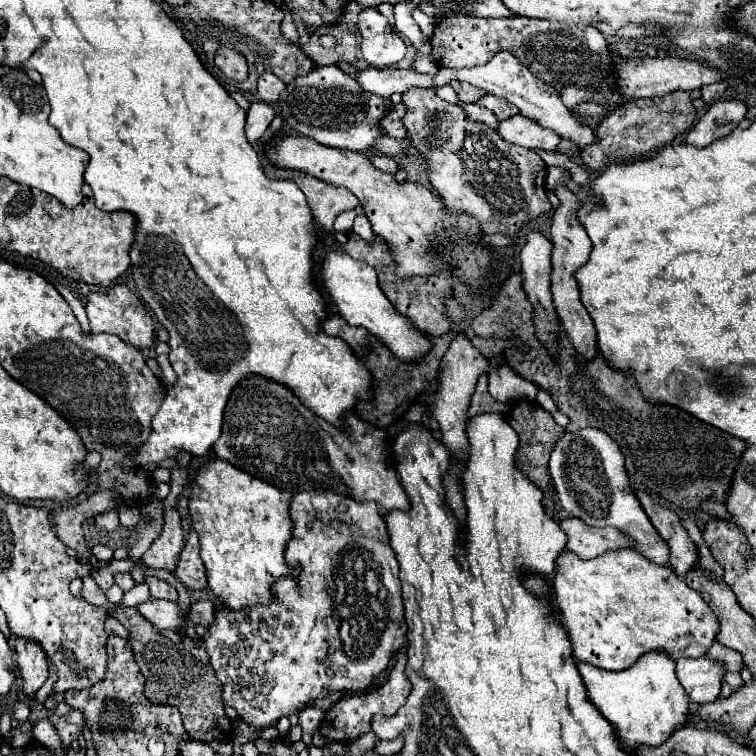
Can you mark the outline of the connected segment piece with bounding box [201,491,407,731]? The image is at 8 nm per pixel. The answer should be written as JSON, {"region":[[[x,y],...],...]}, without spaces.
{"region":[[[303,491],[303,493],[293,495],[289,515],[291,515],[291,523],[293,523],[293,537],[287,543],[285,561],[291,569],[297,567],[299,573],[285,575],[285,579],[277,579],[277,583],[273,583],[273,599],[277,599],[277,603],[271,603],[265,607],[247,607],[245,611],[233,611],[231,607],[223,605],[223,609],[215,611],[215,625],[211,625],[207,629],[207,633],[201,637],[205,643],[205,651],[209,655],[209,663],[213,665],[215,675],[223,685],[221,697],[223,697],[225,705],[233,707],[237,711],[237,715],[255,731],[273,727],[281,717],[297,715],[311,701],[323,699],[329,693],[367,689],[389,667],[393,655],[407,645],[407,623],[405,623],[405,615],[403,615],[399,563],[395,559],[395,551],[389,547],[387,523],[383,519],[381,507],[377,507],[377,503],[359,503],[355,499],[347,499],[347,497],[331,493],[331,491]]]}

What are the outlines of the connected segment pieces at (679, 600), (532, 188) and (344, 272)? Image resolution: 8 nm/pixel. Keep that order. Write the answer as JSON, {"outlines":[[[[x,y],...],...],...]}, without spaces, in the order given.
{"outlines":[[[[635,549],[607,551],[587,561],[579,559],[571,551],[563,551],[557,559],[555,601],[561,611],[561,621],[571,635],[573,657],[607,671],[629,669],[641,655],[649,651],[667,653],[671,659],[701,657],[707,653],[719,631],[717,615],[697,591],[687,587],[683,577],[673,573],[669,567],[643,559],[643,555]]],[[[409,89],[403,95],[403,105],[405,115],[401,121],[407,129],[407,135],[411,137],[411,143],[417,149],[419,157],[425,159],[425,165],[429,169],[427,177],[431,185],[441,195],[441,199],[449,203],[447,207],[451,211],[463,211],[473,215],[481,223],[483,233],[503,233],[511,237],[515,237],[515,233],[531,219],[551,211],[551,203],[547,199],[545,189],[547,165],[533,149],[503,141],[495,129],[469,119],[461,105],[443,101],[433,89]]],[[[329,253],[323,263],[323,285],[327,293],[333,297],[339,307],[341,317],[353,327],[365,327],[371,335],[375,335],[399,361],[419,361],[431,351],[431,339],[427,333],[419,331],[409,323],[407,317],[395,311],[391,301],[385,297],[377,283],[377,273],[363,261],[353,259],[347,253]]]]}

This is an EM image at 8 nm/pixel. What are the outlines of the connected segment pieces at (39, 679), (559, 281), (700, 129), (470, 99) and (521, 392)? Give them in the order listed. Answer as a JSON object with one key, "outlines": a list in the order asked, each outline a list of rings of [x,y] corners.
{"outlines":[[[[17,639],[15,651],[17,651],[19,671],[23,677],[23,693],[33,697],[37,689],[47,681],[49,661],[45,657],[45,651],[29,639]]],[[[565,187],[555,189],[555,195],[559,197],[561,205],[553,215],[553,225],[551,225],[551,241],[553,241],[553,271],[551,271],[551,293],[553,293],[553,303],[555,303],[555,311],[559,315],[561,327],[567,333],[571,345],[577,349],[577,353],[581,353],[587,359],[593,359],[593,355],[597,353],[595,347],[595,327],[593,321],[589,319],[589,313],[585,311],[585,307],[579,301],[579,287],[577,281],[573,277],[573,273],[587,263],[589,253],[591,253],[591,241],[585,235],[583,225],[577,221],[575,213],[579,209],[579,199],[575,197],[575,193],[567,191]]],[[[737,99],[713,103],[707,113],[697,121],[697,125],[689,131],[687,143],[695,147],[707,147],[709,143],[729,135],[743,121],[745,113],[747,105]]],[[[453,83],[451,85],[455,89],[455,93],[459,95],[459,101],[463,103],[475,103],[477,99],[481,99],[483,95],[487,95],[485,91],[481,91],[479,87],[473,87],[469,83]]],[[[504,364],[489,371],[489,393],[497,401],[511,401],[511,399],[535,399],[537,387],[531,381],[525,381],[515,371]]]]}

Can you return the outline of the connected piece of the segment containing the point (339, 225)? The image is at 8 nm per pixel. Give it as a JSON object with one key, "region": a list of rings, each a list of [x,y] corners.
{"region":[[[345,211],[345,213],[341,213],[341,215],[335,219],[335,231],[341,231],[341,233],[351,231],[355,215],[357,215],[355,211]]]}

